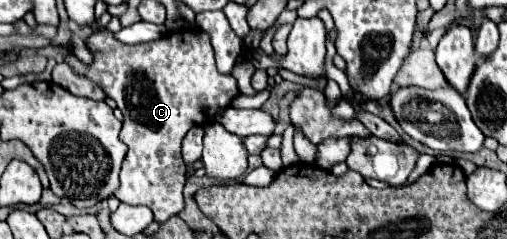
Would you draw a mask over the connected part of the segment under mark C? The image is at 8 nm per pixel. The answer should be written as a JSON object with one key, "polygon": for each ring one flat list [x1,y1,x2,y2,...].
{"polygon":[[189,27,167,33,157,41,147,41,137,45,125,45,117,41,111,31,103,29,91,35,85,43,95,57,93,65,83,65,75,55,67,55,67,63,75,69,75,73,89,77,99,87,103,87,107,97,111,97,123,113,123,129,119,133,119,139,129,149,119,173,119,189,115,191,115,197,121,203,149,207,153,211,153,219,157,223,165,223,173,215,179,215,185,207,183,185,185,185,187,165,181,157,183,137,195,125,205,127,205,123,209,123,209,115,211,119,215,119,223,109,229,107,231,99,239,95,237,81,233,79,233,75,221,75,217,71,209,35,203,31,193,33]]}

